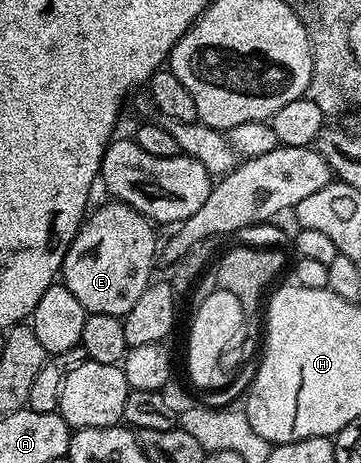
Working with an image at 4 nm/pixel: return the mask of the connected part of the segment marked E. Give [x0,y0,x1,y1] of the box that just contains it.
[62,200,158,319]

